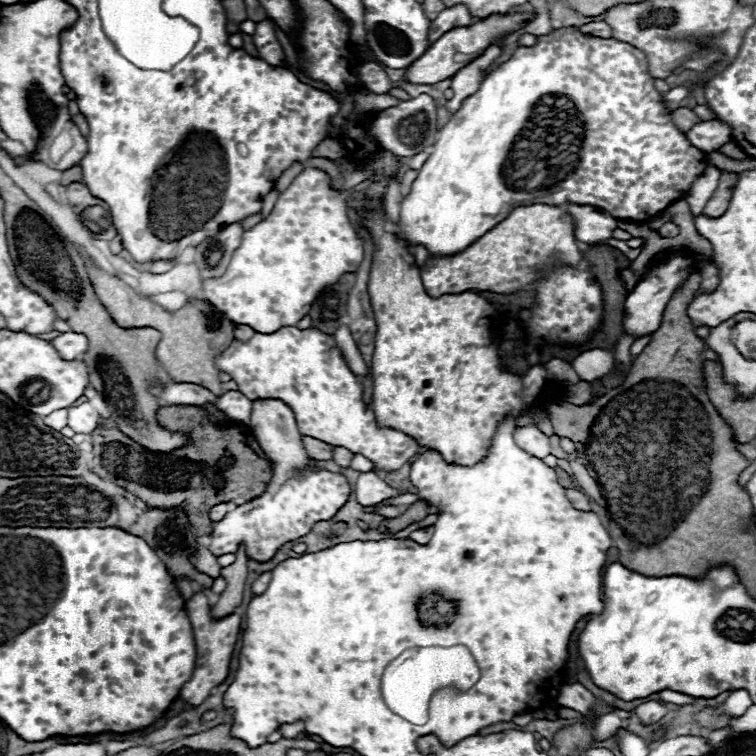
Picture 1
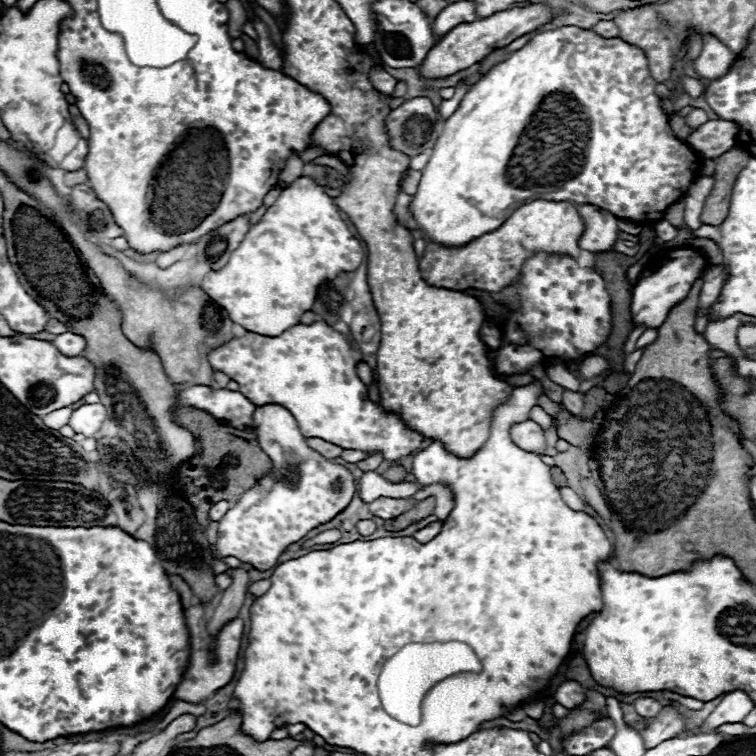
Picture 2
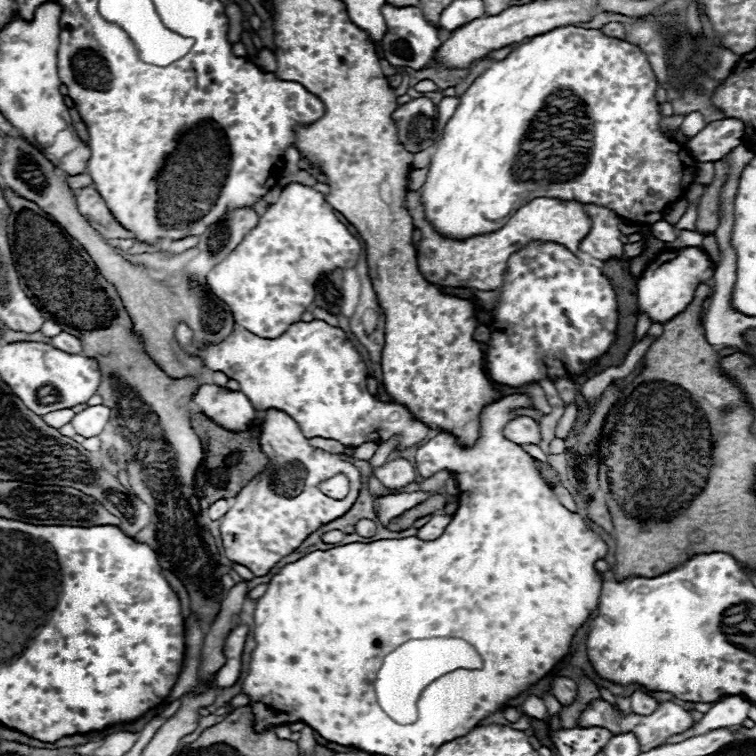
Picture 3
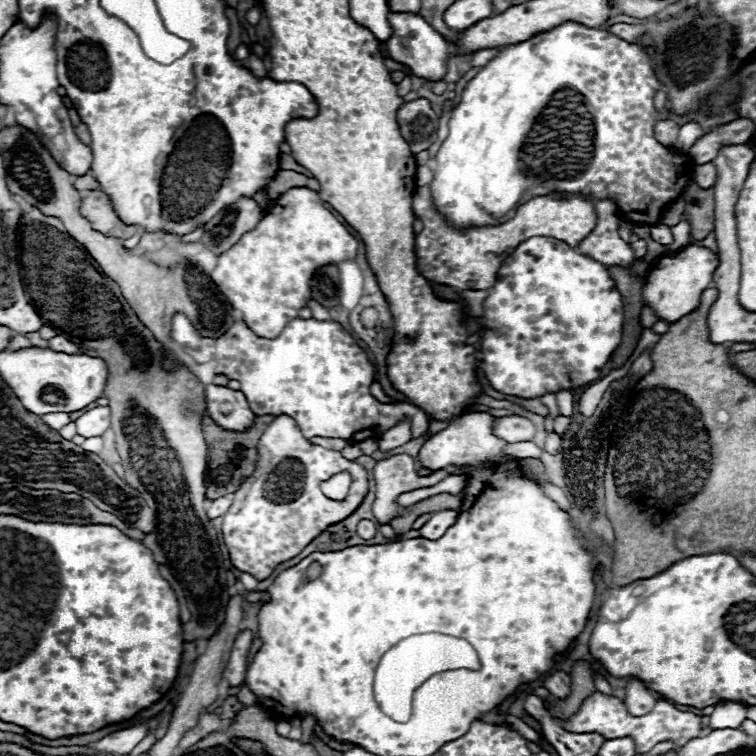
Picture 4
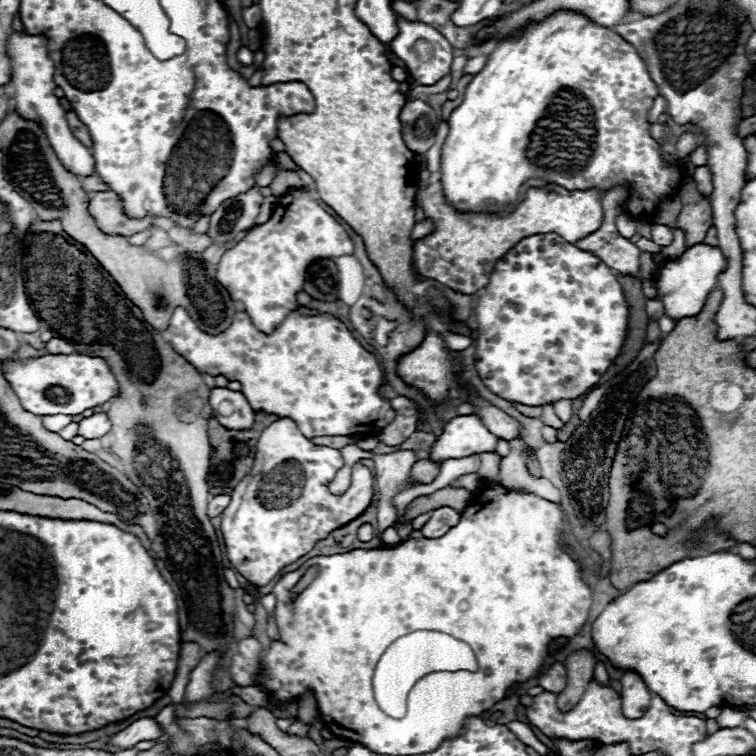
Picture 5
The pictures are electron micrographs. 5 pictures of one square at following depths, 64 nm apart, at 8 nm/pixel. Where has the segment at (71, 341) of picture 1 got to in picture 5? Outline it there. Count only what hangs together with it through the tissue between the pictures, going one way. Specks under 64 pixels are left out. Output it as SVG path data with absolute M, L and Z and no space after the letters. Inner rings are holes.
M52 338L52 340L48 340L48 342L46 342L46 350L48 350L50 354L72 354L72 352L74 352L72 344L66 342L64 338Z

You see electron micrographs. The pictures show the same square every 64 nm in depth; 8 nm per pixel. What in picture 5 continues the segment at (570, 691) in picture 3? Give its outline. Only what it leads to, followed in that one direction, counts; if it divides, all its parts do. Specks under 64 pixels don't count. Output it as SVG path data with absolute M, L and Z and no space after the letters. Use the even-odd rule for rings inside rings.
M556 662L556 664L552 664L546 672L548 672L548 674L544 674L544 676L538 678L538 684L540 684L544 690L548 690L548 692L560 694L560 692L566 688L566 668L564 668L560 662Z

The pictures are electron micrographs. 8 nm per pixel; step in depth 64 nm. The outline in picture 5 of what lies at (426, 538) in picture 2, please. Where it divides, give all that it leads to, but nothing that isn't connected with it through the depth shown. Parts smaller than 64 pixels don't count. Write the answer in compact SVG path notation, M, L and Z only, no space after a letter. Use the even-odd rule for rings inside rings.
M444 506L432 512L432 518L422 526L422 534L424 538L440 538L444 536L452 526L456 526L460 520L460 512Z

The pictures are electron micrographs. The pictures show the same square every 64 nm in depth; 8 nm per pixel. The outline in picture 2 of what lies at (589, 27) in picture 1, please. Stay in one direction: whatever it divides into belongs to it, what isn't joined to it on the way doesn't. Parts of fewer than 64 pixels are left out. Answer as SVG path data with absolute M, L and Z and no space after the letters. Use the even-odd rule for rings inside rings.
M608 20L598 22L598 24L592 26L590 30L594 30L596 34L600 34L602 38L616 38L616 36L618 36L618 26L616 26L614 22L608 22Z

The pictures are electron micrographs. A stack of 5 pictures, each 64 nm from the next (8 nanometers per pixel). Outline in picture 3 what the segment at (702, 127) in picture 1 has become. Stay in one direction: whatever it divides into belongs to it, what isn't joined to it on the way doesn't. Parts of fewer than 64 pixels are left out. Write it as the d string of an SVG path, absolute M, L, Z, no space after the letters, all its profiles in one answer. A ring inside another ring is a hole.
M724 118L706 124L694 138L686 142L686 148L698 162L714 162L740 146L742 136L744 122L736 118Z

